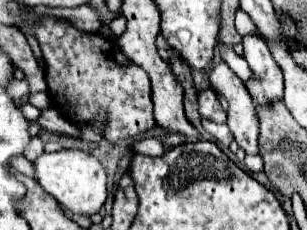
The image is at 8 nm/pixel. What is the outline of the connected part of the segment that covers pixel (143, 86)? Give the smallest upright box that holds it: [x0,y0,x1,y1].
[27,16,155,142]

